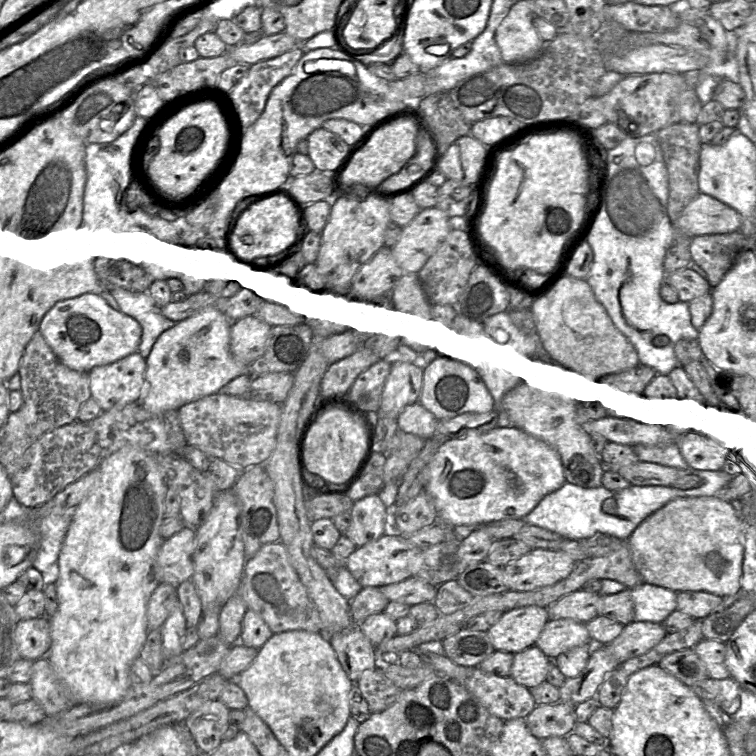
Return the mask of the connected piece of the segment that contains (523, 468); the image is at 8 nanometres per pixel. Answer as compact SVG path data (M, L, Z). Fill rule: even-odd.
M496 426L480 434L450 438L438 448L423 469L423 476L424 492L434 503L438 523L453 526L461 532L495 521L524 519L545 496L566 483L558 452L516 426Z

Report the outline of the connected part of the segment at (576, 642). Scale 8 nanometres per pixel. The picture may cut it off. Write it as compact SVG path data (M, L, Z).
M551 618L544 626L535 646L554 660L559 654L573 647L591 643L585 623L570 618Z

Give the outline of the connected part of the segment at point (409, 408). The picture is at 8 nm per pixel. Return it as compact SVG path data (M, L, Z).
M422 403L407 405L398 416L399 429L423 438L432 438L437 433L439 420Z

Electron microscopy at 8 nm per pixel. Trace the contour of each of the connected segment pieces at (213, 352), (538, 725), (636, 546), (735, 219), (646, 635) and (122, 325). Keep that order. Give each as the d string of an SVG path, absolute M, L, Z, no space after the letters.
M207 306L163 331L145 360L146 388L137 402L159 416L219 392L229 381L248 369L246 363L232 354L229 319L215 306Z
M563 701L536 705L525 718L527 727L540 740L564 737L573 731L576 723L575 707L576 705Z
M715 496L675 498L649 515L627 539L635 568L647 584L681 591L706 591L720 597L741 589L743 562L742 518L729 501Z
M698 193L677 219L677 229L689 237L732 233L741 225L742 217L736 210L703 193Z
M633 621L624 626L621 634L607 644L609 652L623 664L630 658L645 654L656 646L668 631L662 623Z
M94 292L57 302L44 315L39 331L62 363L84 373L138 351L142 335L136 319L113 308Z

